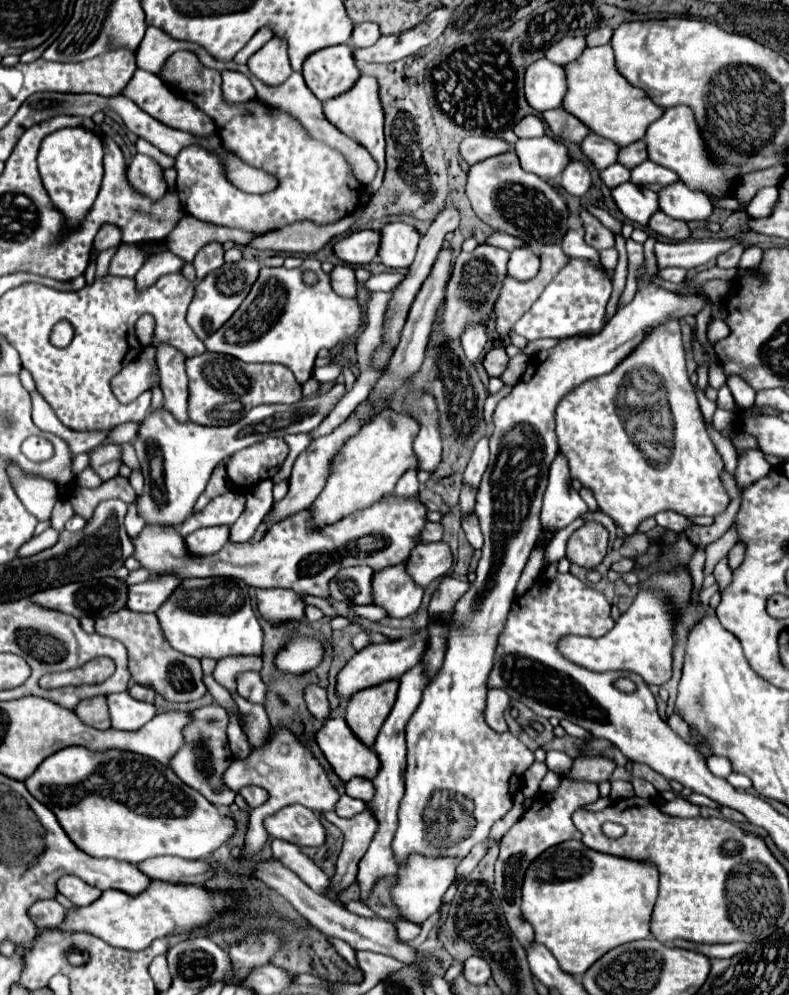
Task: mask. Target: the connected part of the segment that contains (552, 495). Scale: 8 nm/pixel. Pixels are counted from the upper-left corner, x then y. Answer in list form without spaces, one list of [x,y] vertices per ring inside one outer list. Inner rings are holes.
[[[559,452],[549,470],[549,486],[543,498],[541,524],[543,528],[561,530],[585,512],[587,512],[587,504],[583,502],[579,492],[571,488],[569,464],[565,456]]]

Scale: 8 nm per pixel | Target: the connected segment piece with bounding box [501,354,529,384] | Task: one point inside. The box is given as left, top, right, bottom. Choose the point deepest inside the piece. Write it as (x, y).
(516, 366)

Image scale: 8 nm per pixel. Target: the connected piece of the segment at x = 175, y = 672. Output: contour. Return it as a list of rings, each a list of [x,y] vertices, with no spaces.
[[[133,610],[115,612],[111,616],[97,618],[95,630],[101,636],[119,640],[129,652],[131,678],[141,686],[153,688],[167,702],[191,702],[191,700],[199,700],[205,696],[207,688],[201,680],[203,672],[201,672],[199,660],[185,656],[177,652],[175,648],[169,648],[169,642],[165,642],[161,624],[155,614],[143,614],[143,612],[133,612]]]

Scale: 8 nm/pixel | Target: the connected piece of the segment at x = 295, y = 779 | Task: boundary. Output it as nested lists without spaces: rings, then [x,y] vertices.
[[[273,728],[271,742],[261,748],[251,752],[245,760],[235,760],[231,766],[225,770],[225,786],[231,788],[233,792],[241,790],[243,786],[261,786],[269,792],[268,800],[259,808],[254,809],[250,814],[249,827],[246,834],[245,845],[242,857],[247,859],[253,858],[257,852],[260,852],[268,838],[268,833],[263,828],[265,816],[285,808],[285,806],[299,803],[315,812],[333,812],[335,804],[339,800],[337,790],[331,786],[323,766],[313,758],[309,750],[287,730],[287,728]]]

